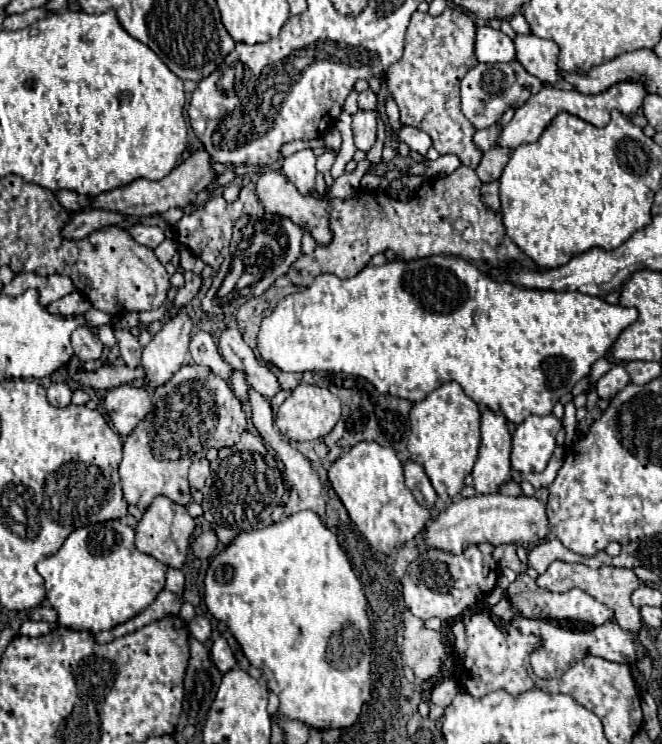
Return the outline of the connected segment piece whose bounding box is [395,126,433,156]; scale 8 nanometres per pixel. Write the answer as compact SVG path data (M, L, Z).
M403 126L399 132L395 132L397 134L397 142L405 142L411 150L415 150L415 152L419 152L421 156L425 156L427 154L427 150L433 146L433 142L431 142L431 138L429 138L429 134L425 134L425 132L421 132L421 130L417 130L417 128L413 128L413 126Z

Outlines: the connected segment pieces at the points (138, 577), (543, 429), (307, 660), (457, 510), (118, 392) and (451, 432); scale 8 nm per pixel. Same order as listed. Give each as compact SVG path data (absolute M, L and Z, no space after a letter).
M121 520L79 528L61 550L37 564L45 578L47 600L59 616L59 626L101 632L119 626L143 612L165 588L167 566L135 548L135 530Z
M553 414L529 416L513 434L511 466L519 472L543 472L555 450L555 436L563 428Z
M303 510L297 514L291 514L287 518L283 518L283 522L271 524L263 530L251 530L251 532L241 532L235 542L231 546L227 546L221 554L217 554L213 558L213 562L209 564L207 576L205 576L205 604L209 608L209 612L225 622L229 626L229 630L233 632L233 636L237 638L237 642L241 644L243 654L247 656L251 666L257 666L267 682L267 676L264 675L262 668L269 670L275 678L275 686L271 686L271 690L279 696L279 710L277 714L285 720L299 720L305 722L311 728L349 728L355 724L365 700L371 696L371 624L369 624L369 616L367 616L367 600L365 600L365 592L361 582L357 580L357 576L351 570L351 564L345 556L345 552L341 550L337 536L319 520L319 516L311 510Z
M477 494L473 498L459 498L451 502L449 508L441 510L437 518L433 518L425 530L425 548L445 550L449 554L461 554L465 546L477 546L489 542L493 546L499 544L529 544L549 536L549 524L545 514L545 504L537 498L529 496L505 496L497 494Z
M129 384L117 386L105 396L105 410L113 428L121 436L129 436L151 408L151 394L145 388Z
M447 382L433 390L425 400L413 404L409 419L411 434L407 450L411 460L423 466L439 498L449 504L465 486L463 480L467 474L471 474L477 458L481 444L479 406L461 390L457 382Z

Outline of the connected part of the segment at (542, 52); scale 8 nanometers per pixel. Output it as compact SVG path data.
M517 34L515 40L517 48L517 60L543 82L555 84L561 80L561 72L557 66L557 56L559 56L559 46L551 40L541 40L533 34Z

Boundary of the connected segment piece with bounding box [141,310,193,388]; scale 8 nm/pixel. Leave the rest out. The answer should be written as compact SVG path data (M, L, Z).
M179 310L143 348L141 368L145 372L145 384L149 388L163 386L183 366L191 330L191 318Z

